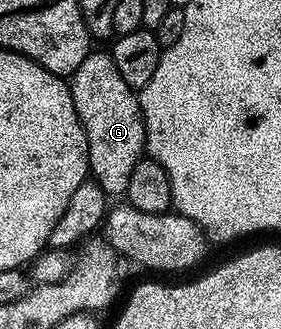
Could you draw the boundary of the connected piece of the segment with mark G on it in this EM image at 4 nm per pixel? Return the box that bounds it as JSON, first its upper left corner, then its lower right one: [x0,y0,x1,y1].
[70,52,145,196]

